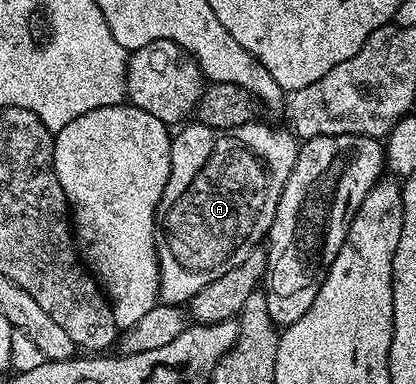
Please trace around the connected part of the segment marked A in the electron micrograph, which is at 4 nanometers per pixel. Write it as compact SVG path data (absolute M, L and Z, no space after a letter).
M189 122L180 129L182 132L178 136L176 133L172 137L171 170L167 178L167 186L161 195L161 204L157 207L156 237L158 266L160 268L160 303L188 305L193 296L199 294L199 290L203 290L203 286L207 286L207 282L215 282L215 278L223 278L223 274L227 274L227 270L232 270L233 267L239 266L239 262L243 262L243 258L247 258L247 254L254 252L262 241L268 237L269 227L275 218L275 210L279 206L279 198L283 194L283 186L287 186L287 178L291 178L291 170L297 161L299 141L292 131L286 130L284 127L282 127L283 129L272 128L269 124L261 123L254 122L244 124L238 128L219 130L200 122Z

